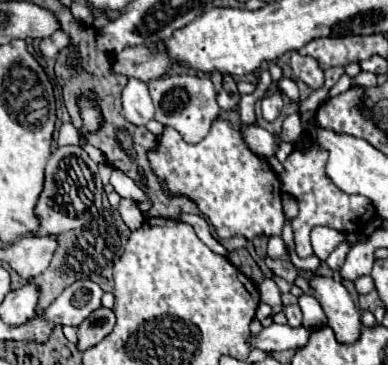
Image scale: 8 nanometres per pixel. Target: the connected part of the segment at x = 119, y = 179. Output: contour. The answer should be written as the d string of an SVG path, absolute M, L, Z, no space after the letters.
M115 168L111 172L111 186L115 188L115 192L121 198L131 198L137 204L141 204L141 210L145 210L145 196L143 196L143 192L133 184L131 178L127 178L123 172L119 172Z

